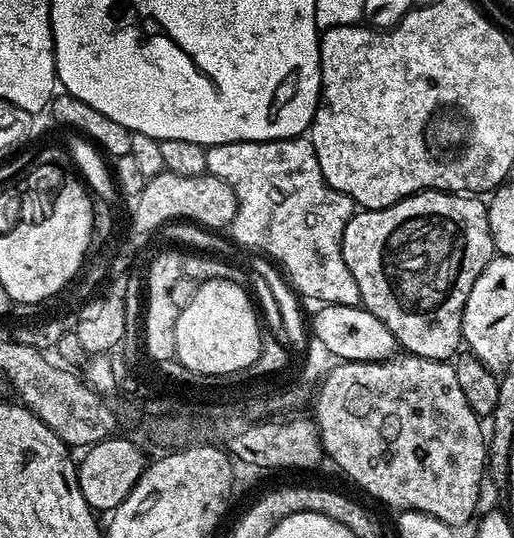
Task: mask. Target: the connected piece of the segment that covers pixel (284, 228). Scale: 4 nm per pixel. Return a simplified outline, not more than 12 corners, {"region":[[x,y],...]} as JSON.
{"region":[[307,137],[209,146],[230,233],[301,299],[361,305],[350,195]]}

